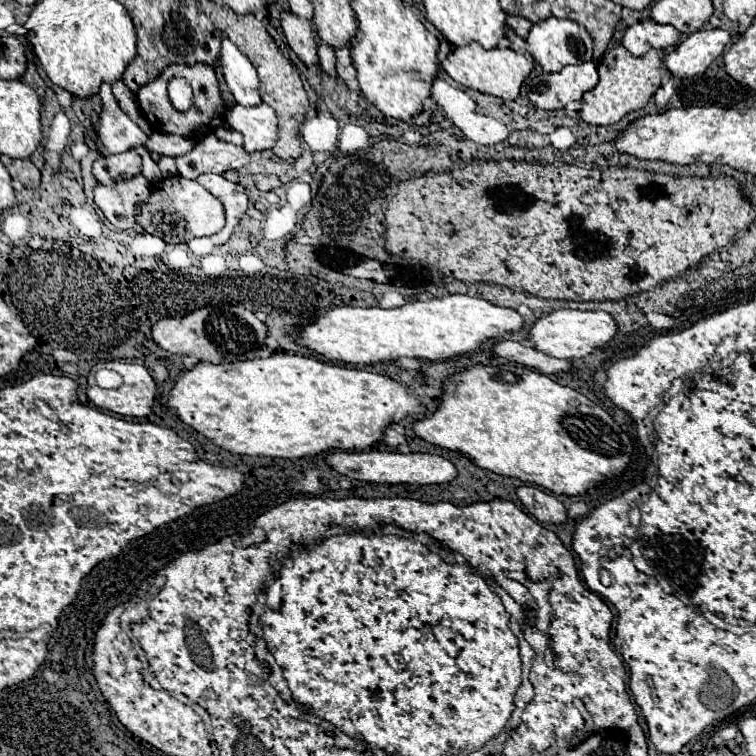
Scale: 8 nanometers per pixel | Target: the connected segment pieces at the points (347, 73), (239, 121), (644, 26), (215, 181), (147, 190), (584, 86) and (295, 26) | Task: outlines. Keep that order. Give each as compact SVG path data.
M341 46L337 48L337 62L335 62L337 74L343 80L353 80L355 78L355 68L351 66L351 56L349 56L349 48Z
M261 102L259 106L239 106L239 104L235 104L233 108L227 110L227 120L229 120L233 130L243 134L245 152L261 152L261 150L271 148L277 142L277 116L275 116L273 108L267 106L265 102Z
M653 20L637 22L629 26L623 34L621 44L633 54L633 56L643 56L647 50L657 48L665 50L669 46L675 46L679 42L679 32L673 26L657 24Z
M201 174L201 176L197 178L197 182L199 182L205 190L209 190L215 198L219 198L219 202L221 202L223 208L225 208L227 224L225 224L223 232L219 232L217 238L215 238L217 242L225 242L225 240L231 236L233 228L235 228L235 226L239 224L239 220L243 218L245 210L247 210L249 200L247 200L245 188L243 188L241 184L237 184L237 182L229 182L227 178L223 178L223 176L219 176L219 174Z
M135 176L125 182L115 184L97 184L95 188L95 204L103 210L105 218L121 228L133 228L135 226L135 204L141 200L147 200L151 194L151 184L145 176Z
M595 62L579 66L565 66L555 74L541 74L527 80L529 100L543 110L561 110L567 102L581 100L583 92L595 88L599 82Z
M283 12L281 14L281 26L287 36L287 42L291 50L307 64L313 66L317 64L317 44L311 34L311 26L307 20L299 18L293 12Z

